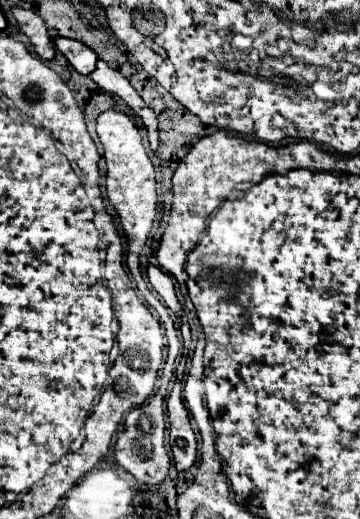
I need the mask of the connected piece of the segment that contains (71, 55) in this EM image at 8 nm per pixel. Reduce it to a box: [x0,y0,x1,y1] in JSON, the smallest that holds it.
[54,38,96,74]

